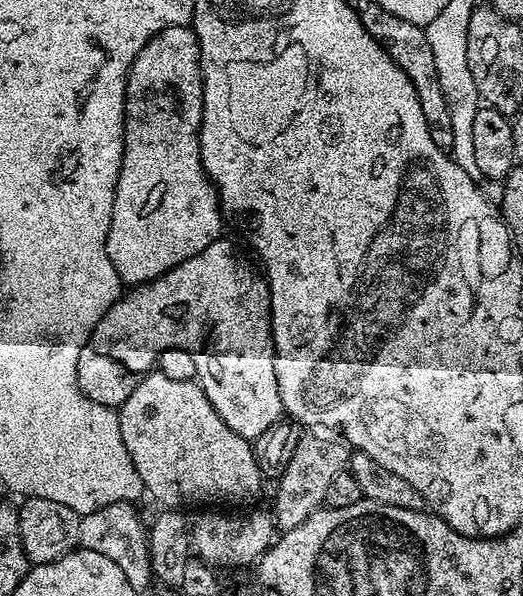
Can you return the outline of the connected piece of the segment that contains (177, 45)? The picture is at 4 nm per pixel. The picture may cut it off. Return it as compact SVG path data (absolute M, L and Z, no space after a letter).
M193 25L169 26L159 30L152 40L148 40L148 44L144 44L126 73L124 156L118 173L106 247L108 260L112 260L112 268L116 268L119 283L127 287L141 286L143 282L158 278L176 268L176 264L196 256L196 252L204 252L208 244L223 237L224 215L218 192L202 167L200 156L198 133L202 127L203 104L200 40Z

